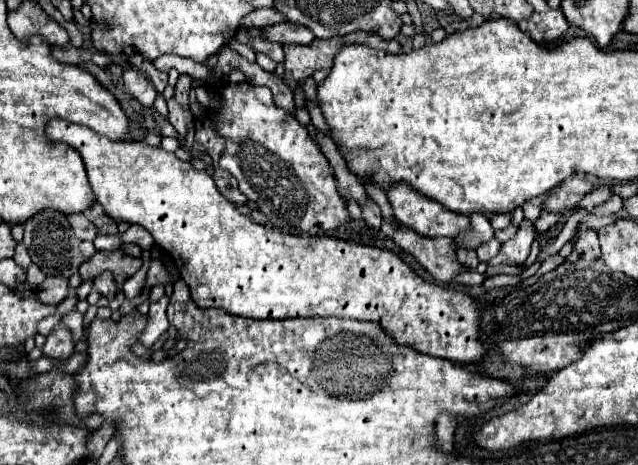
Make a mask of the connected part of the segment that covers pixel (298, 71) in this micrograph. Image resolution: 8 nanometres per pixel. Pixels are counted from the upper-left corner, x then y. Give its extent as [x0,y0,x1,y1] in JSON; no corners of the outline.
[284,37,338,91]

